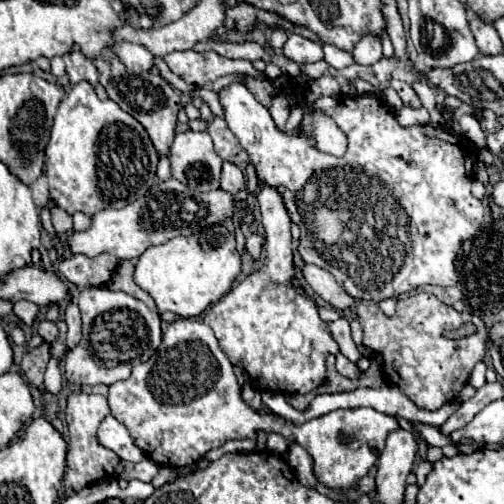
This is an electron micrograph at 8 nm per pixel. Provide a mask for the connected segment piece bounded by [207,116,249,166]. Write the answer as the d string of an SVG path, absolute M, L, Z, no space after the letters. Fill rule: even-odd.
M213 118L213 122L207 128L207 134L211 136L215 144L215 152L221 156L221 160L227 160L235 166L245 166L249 162L249 154L243 150L235 134L227 128L223 118Z

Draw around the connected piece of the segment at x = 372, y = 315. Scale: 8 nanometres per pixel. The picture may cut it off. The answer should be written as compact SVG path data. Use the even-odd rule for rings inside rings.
M421 292L421 294L411 294L403 300L399 300L395 316L385 316L383 310L379 308L379 304L375 304L375 302L357 302L355 318L359 320L359 324L363 328L363 346L371 348L373 352L381 354L381 358L383 358L385 380L395 384L415 406L419 406L423 410L433 412L433 410L439 410L443 404L455 400L457 394L461 392L461 388L467 384L467 378L469 378L473 366L485 358L487 328L485 328L483 320L477 318L477 324L475 324L473 314L457 312L451 306L445 306L443 302L439 302L433 294ZM467 322L473 322L477 326L477 332L467 338L453 338L453 332Z

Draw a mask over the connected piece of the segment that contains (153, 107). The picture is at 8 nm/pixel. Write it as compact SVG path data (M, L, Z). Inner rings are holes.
M113 56L111 58L111 80L105 86L105 90L107 90L107 96L113 102L117 102L123 110L127 110L133 118L137 118L143 124L143 128L147 130L149 138L153 140L157 152L161 156L165 156L171 148L171 142L173 142L173 136L175 136L177 112L181 108L181 98L169 86L169 82L155 70L135 76L131 72L127 72L127 68L123 66L123 62L117 56Z

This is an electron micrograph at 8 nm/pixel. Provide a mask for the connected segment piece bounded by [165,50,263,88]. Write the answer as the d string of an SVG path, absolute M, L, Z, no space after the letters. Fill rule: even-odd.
M185 50L185 52L175 52L165 56L167 66L171 68L173 74L183 78L189 84L195 86L209 86L221 76L227 74L255 74L263 76L263 72L257 72L249 60L229 60L219 56L217 52L195 52L195 50Z

